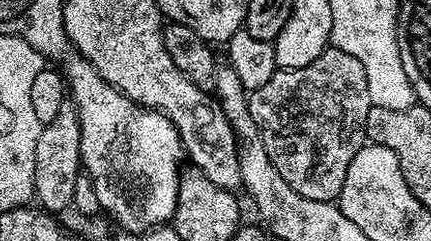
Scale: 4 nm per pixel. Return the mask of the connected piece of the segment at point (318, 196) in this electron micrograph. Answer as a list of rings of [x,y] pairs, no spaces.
[[[336,48],[325,49],[303,68],[278,68],[263,88],[249,94],[251,120],[255,120],[255,128],[271,164],[275,164],[279,176],[283,176],[299,196],[320,202],[340,199],[343,180],[347,180],[347,164],[351,164],[355,152],[367,142],[365,125],[370,105],[367,72],[363,72],[363,64],[359,64],[355,56],[347,56],[347,52]]]

